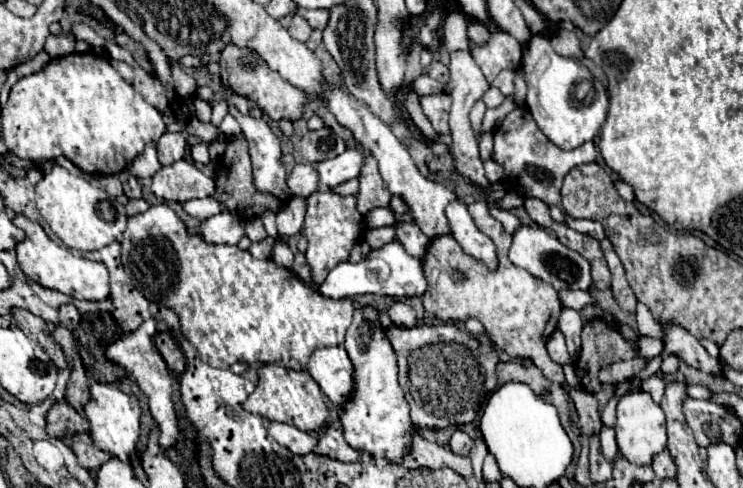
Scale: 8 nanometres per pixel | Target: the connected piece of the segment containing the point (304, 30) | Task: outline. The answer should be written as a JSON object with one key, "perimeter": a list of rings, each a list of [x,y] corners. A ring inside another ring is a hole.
{"perimeter":[[[296,13],[296,15],[292,17],[292,23],[290,23],[288,31],[292,33],[294,39],[298,39],[298,41],[306,41],[306,39],[310,37],[310,33],[312,33],[312,27],[308,25],[308,21],[306,21],[304,17],[300,17],[300,15]]]}

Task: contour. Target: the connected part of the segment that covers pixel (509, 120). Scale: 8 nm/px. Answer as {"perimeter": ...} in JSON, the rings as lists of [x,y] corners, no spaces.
{"perimeter":[[[518,107],[504,117],[500,127],[494,131],[494,155],[492,159],[504,167],[504,179],[522,197],[536,197],[546,205],[560,207],[560,187],[570,169],[576,165],[596,161],[596,145],[592,141],[564,151],[550,143],[546,135],[538,129],[536,121],[528,113],[526,107]]]}

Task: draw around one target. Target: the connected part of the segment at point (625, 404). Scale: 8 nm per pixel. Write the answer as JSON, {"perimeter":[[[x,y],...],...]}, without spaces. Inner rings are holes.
{"perimeter":[[[644,391],[626,393],[618,401],[618,421],[616,421],[616,441],[620,455],[636,465],[650,465],[652,457],[666,449],[666,417],[658,403]]]}

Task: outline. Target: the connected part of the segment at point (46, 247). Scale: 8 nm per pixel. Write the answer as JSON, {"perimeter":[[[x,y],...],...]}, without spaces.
{"perimeter":[[[16,215],[14,217],[14,225],[20,227],[26,233],[26,239],[16,245],[16,253],[18,253],[18,265],[24,271],[26,277],[30,277],[32,281],[36,281],[42,287],[66,293],[74,299],[86,299],[86,301],[102,301],[110,295],[110,287],[108,287],[108,269],[104,263],[96,263],[96,261],[88,261],[82,255],[70,253],[68,247],[56,245],[46,233],[44,229],[36,223],[30,221],[24,215]]]}

